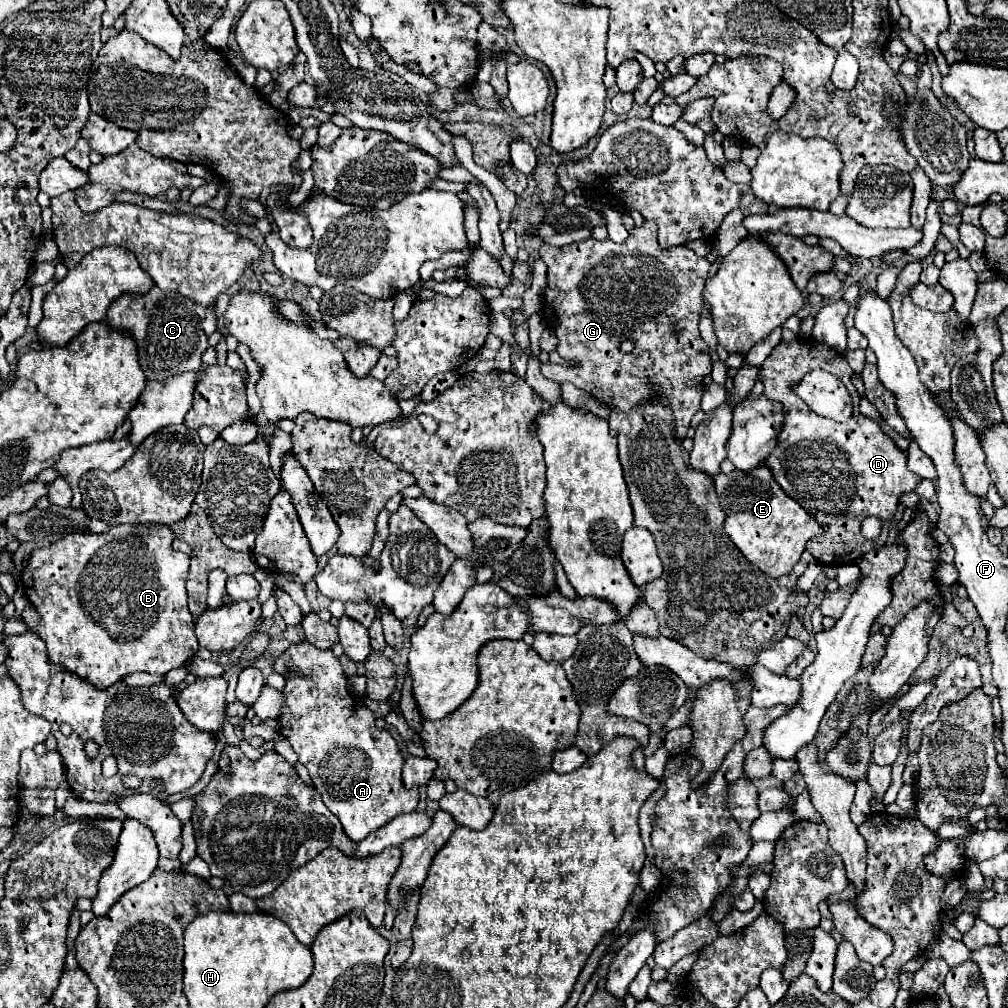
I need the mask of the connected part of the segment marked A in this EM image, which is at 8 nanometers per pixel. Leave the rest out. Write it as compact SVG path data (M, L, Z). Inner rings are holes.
M298 642L292 644L288 650L284 650L280 658L274 660L272 670L276 674L282 674L286 680L282 688L286 706L278 718L280 734L292 744L300 764L308 768L314 788L322 796L322 802L342 822L342 828L350 840L360 842L370 832L388 824L392 818L416 810L418 788L414 786L408 790L402 784L404 756L396 740L390 736L388 730L376 728L376 718L372 710L360 698L354 698L348 692L346 676L332 650L320 650L310 642Z

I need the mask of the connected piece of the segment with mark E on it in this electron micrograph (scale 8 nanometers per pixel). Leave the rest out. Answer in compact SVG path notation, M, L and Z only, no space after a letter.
M758 466L750 472L734 470L732 474L718 474L714 482L720 504L728 510L724 532L730 540L764 574L770 574L772 578L790 574L794 564L800 560L806 542L818 536L822 526L818 526L812 514L808 514L778 486L766 466Z

